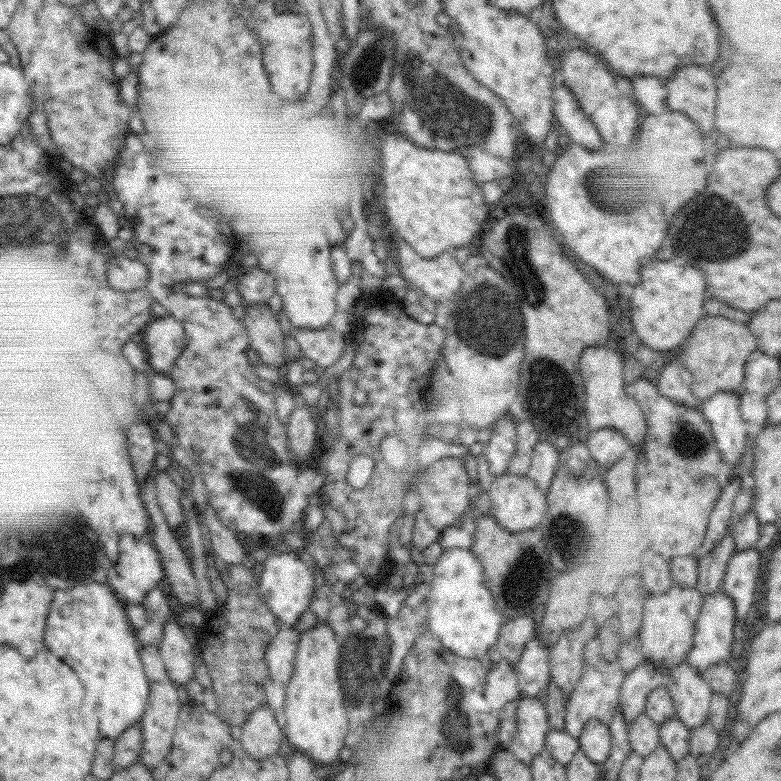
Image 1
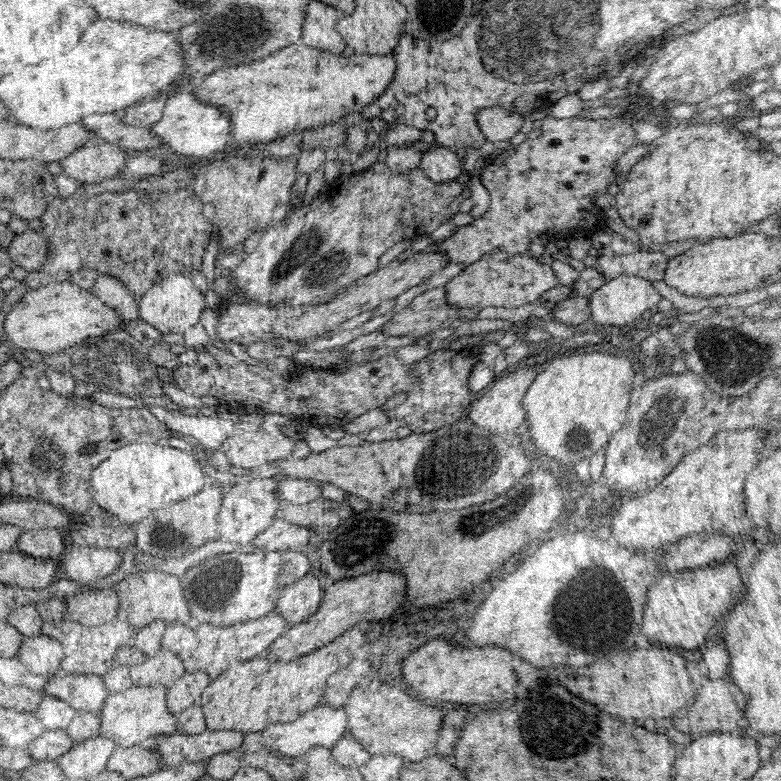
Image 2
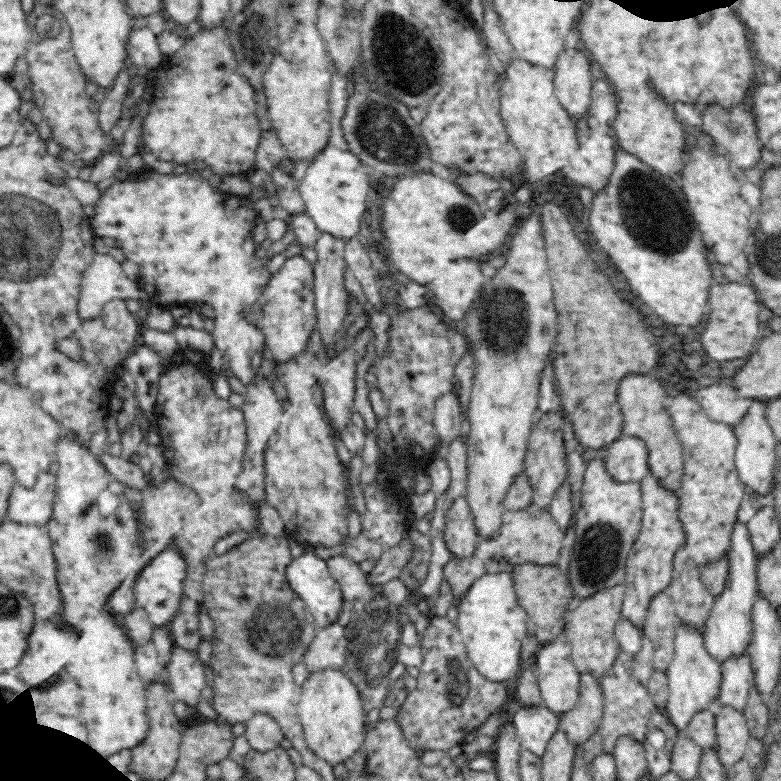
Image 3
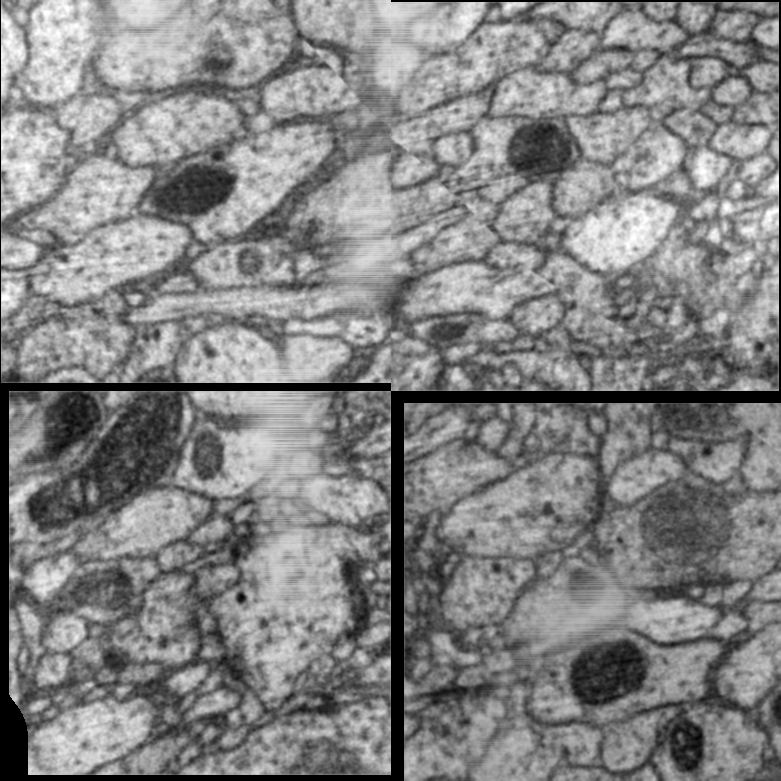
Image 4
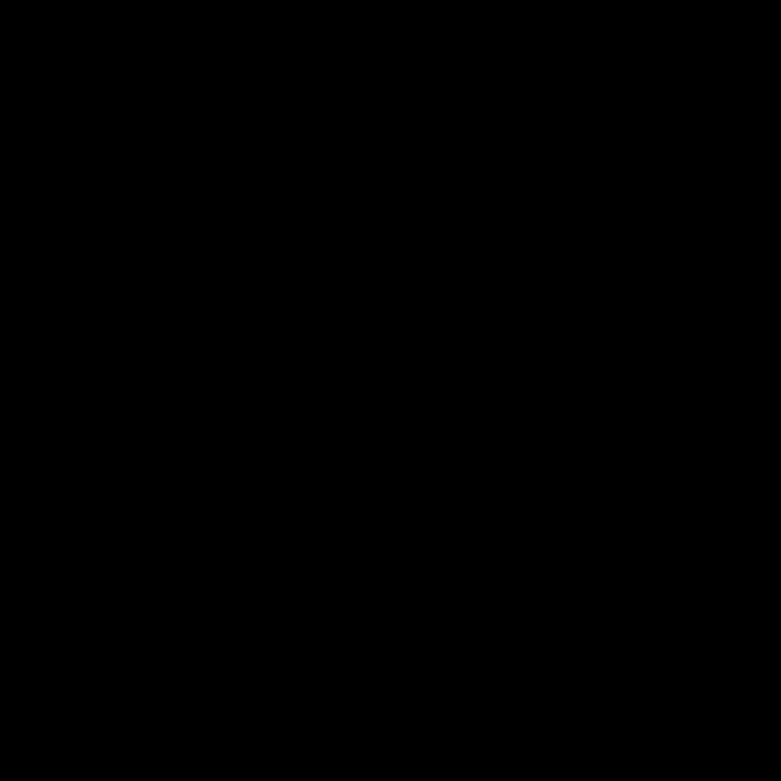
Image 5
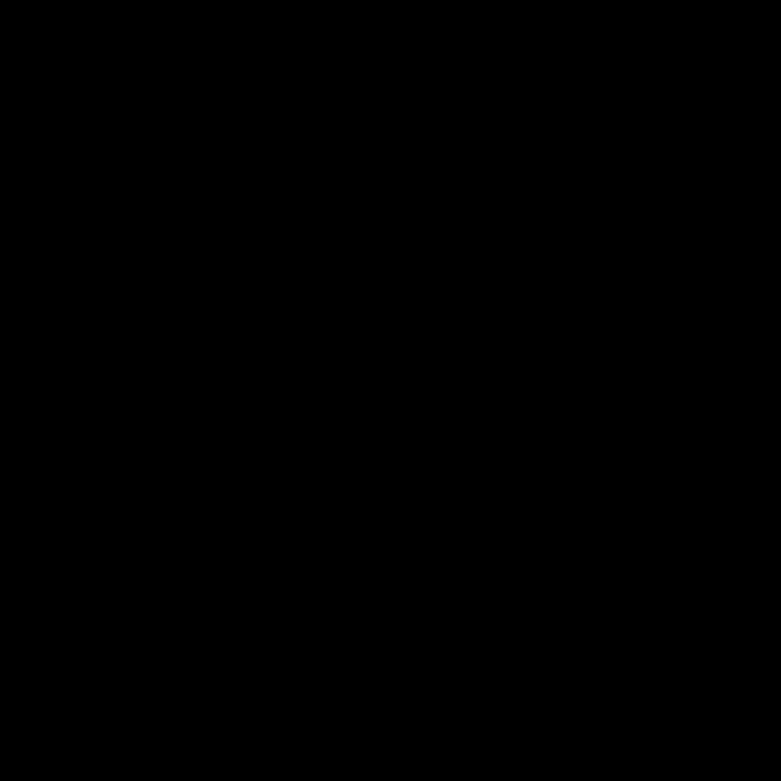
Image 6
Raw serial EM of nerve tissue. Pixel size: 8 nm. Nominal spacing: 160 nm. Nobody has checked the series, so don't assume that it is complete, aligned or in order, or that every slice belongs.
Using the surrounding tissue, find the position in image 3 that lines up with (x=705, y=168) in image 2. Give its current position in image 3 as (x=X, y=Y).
(x=187, y=111)

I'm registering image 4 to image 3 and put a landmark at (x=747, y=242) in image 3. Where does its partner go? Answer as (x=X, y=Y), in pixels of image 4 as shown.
(x=196, y=110)

